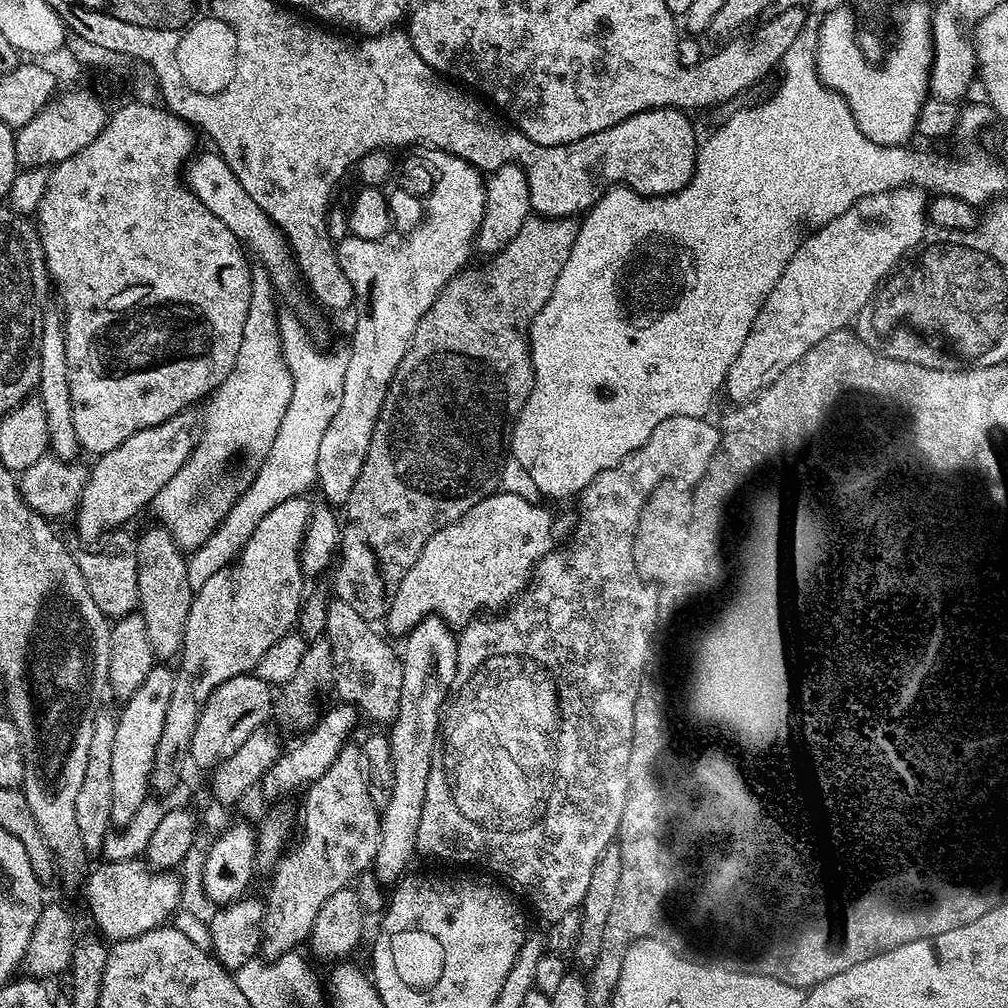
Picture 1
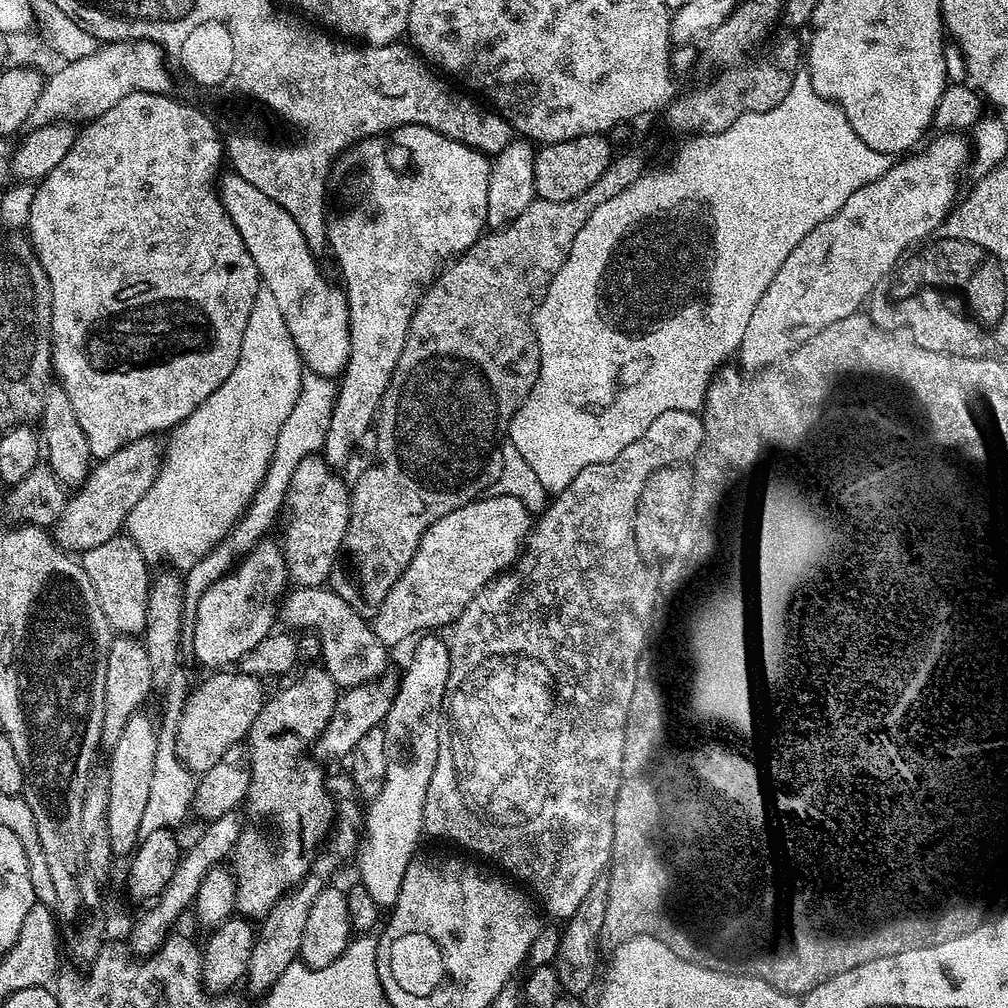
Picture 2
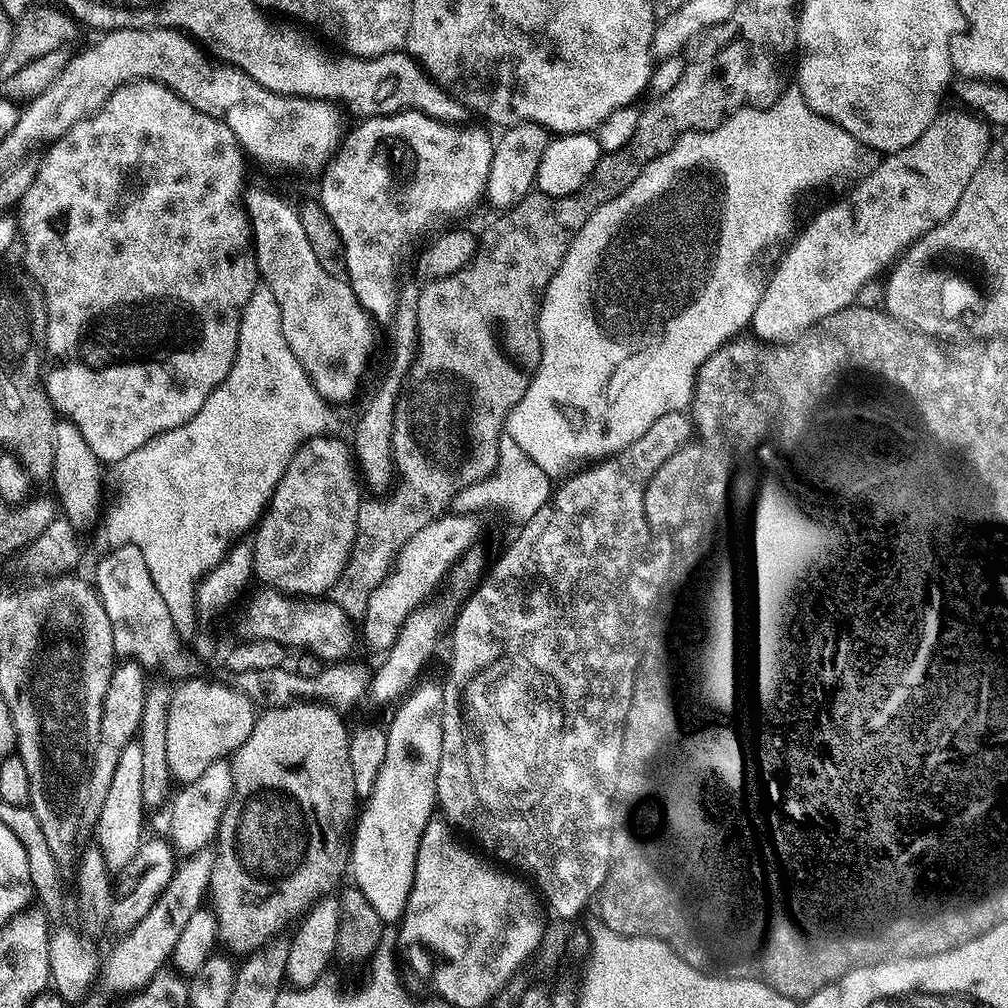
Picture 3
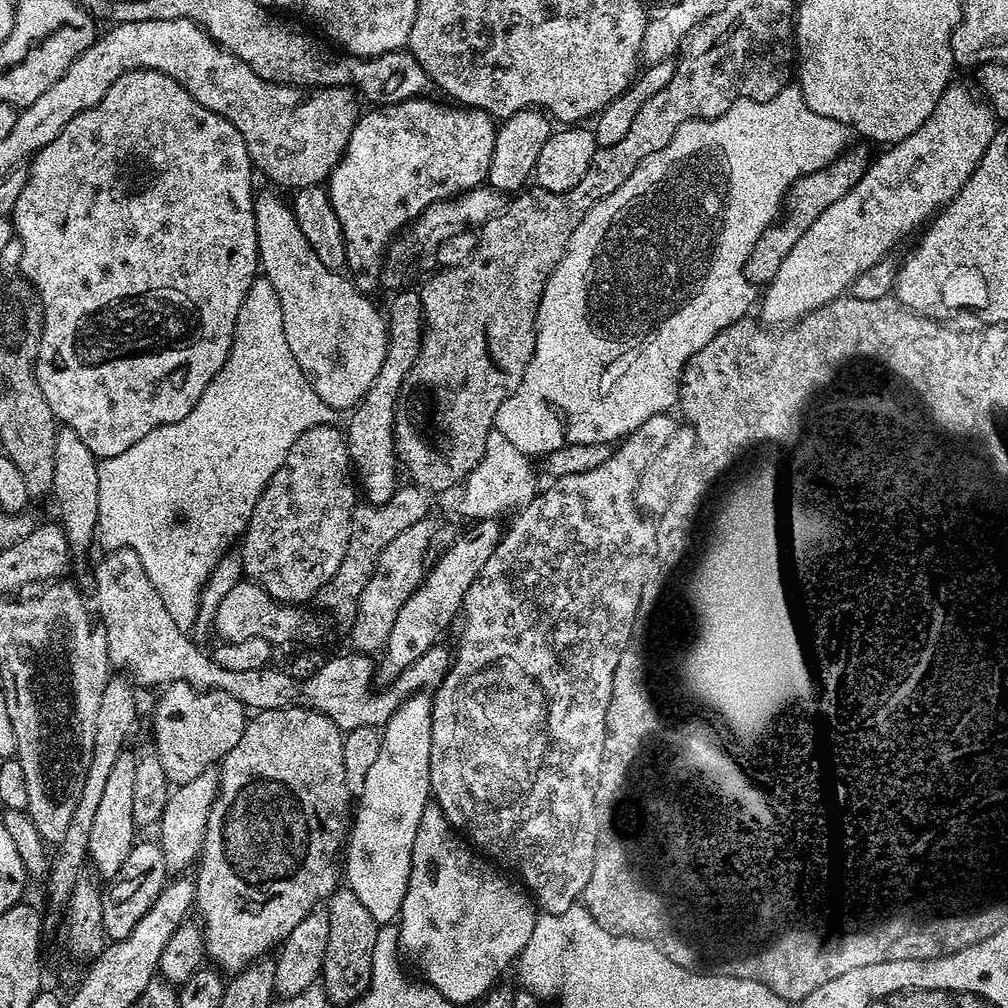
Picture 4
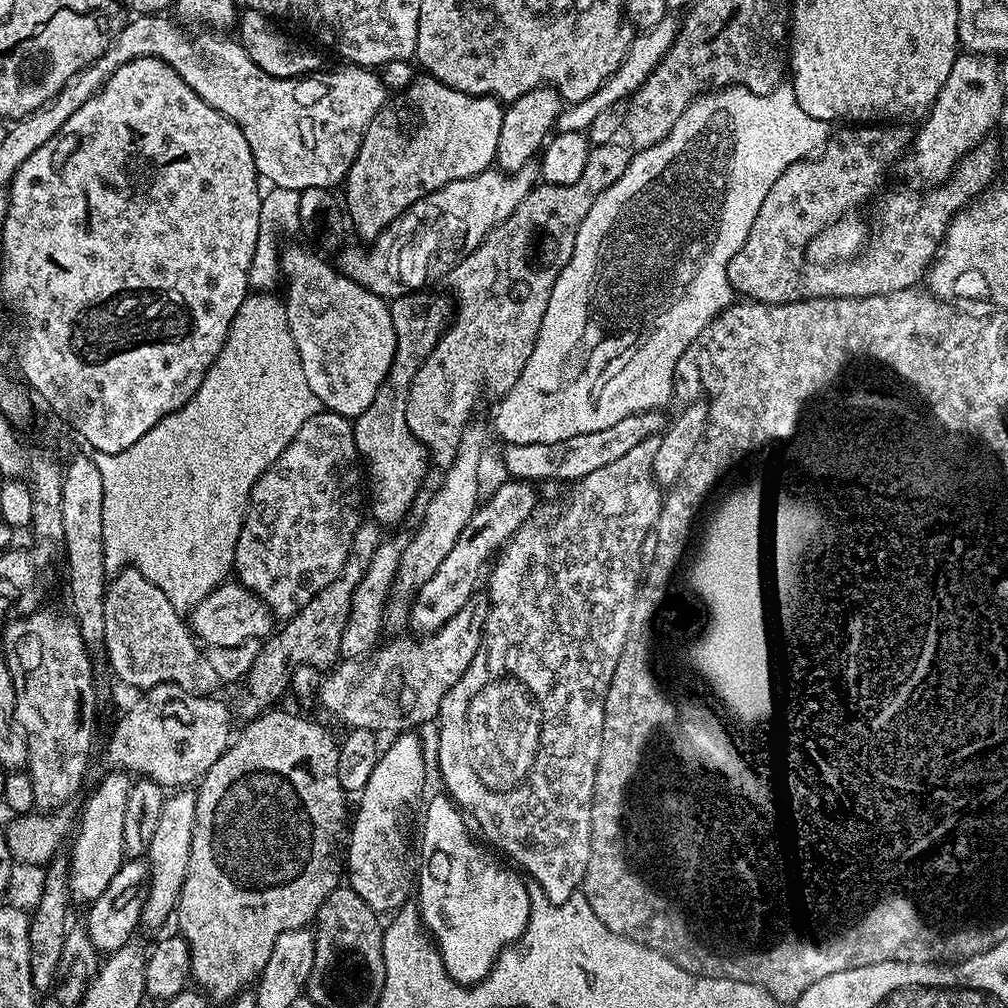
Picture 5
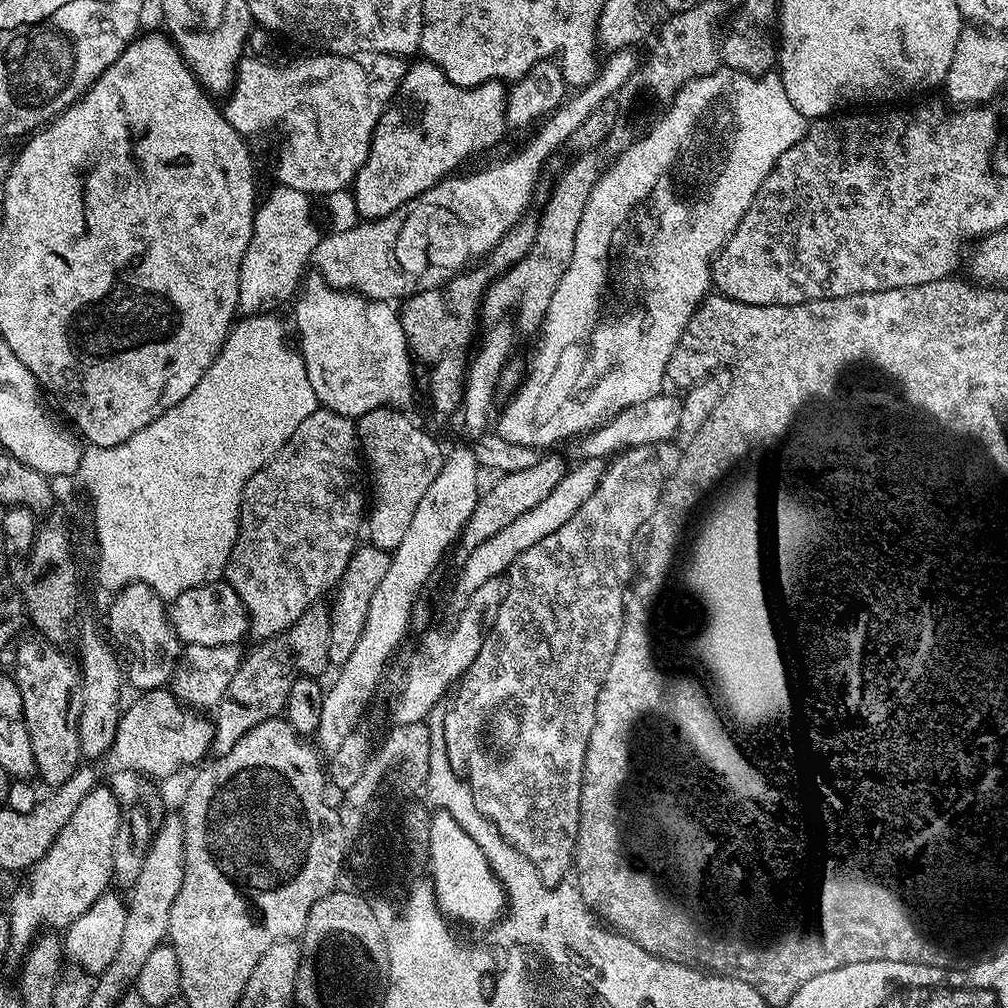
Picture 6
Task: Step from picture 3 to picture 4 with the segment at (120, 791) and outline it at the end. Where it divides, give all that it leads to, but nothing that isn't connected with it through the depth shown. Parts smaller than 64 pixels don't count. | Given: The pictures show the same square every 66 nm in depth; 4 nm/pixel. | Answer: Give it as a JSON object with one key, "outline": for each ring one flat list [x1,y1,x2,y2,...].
{"outline":[[125,750,121,752,118,762,114,762,114,767,110,778,106,778,106,790,102,793,102,802,98,805,98,810,94,814,94,827,90,830,90,842,88,843,88,854,90,857,91,867,96,867,95,871,101,877,115,878,122,870,122,862,126,862,126,858,130,854,132,845,137,843,138,829,134,822,134,774,136,770,137,757,131,756,131,751]]}

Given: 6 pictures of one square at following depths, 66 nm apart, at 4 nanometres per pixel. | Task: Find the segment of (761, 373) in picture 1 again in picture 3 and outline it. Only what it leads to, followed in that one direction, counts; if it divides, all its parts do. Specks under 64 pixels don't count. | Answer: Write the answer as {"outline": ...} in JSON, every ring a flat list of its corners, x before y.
{"outline":[[967,110,955,111,941,111,936,120,926,126,922,138,918,138,914,146,887,153,881,159,884,161,861,184,854,185,841,200,822,209,805,228,803,225,799,229,795,239,783,249,784,257,777,262,772,277,767,277,758,310,752,315,750,332,757,341,769,346,790,344,830,314,853,307,860,291,873,283,880,271,883,273,914,241,954,214,958,198,962,198,966,186,970,186,974,170,982,166,990,143,990,128,985,121]]}

